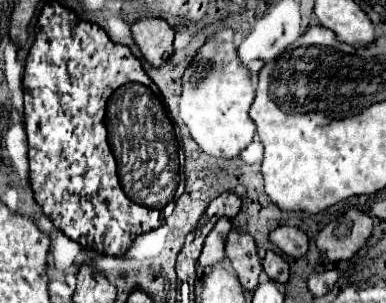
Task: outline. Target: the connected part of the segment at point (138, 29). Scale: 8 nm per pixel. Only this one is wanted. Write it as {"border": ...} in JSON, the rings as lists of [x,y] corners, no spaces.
{"border":[[[144,18],[132,26],[132,38],[152,66],[164,66],[174,48],[174,30],[162,18]]]}

